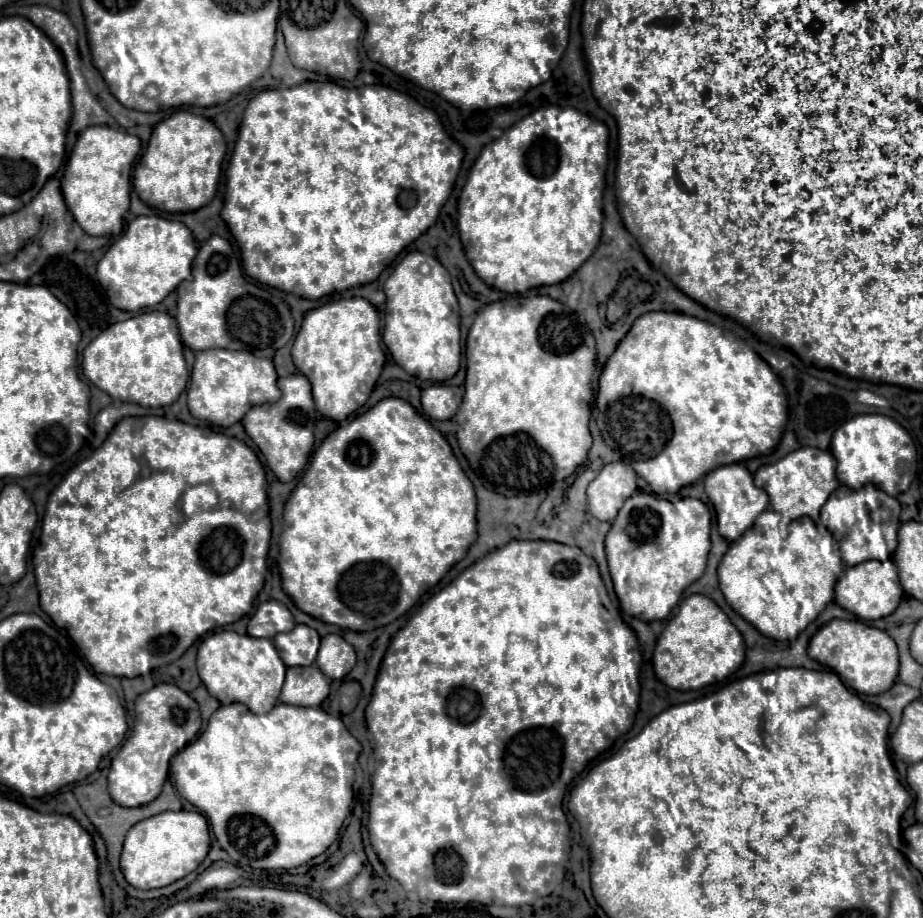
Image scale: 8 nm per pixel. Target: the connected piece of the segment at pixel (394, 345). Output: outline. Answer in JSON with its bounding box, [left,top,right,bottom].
[384,253,460,381]

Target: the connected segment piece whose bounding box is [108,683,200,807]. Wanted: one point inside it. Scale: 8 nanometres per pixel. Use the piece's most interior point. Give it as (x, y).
(167, 719)

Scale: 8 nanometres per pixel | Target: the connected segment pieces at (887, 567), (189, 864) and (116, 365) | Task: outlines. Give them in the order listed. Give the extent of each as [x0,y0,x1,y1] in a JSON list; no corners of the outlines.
[[834,559,902,621],[120,811,210,889],[82,311,188,407]]

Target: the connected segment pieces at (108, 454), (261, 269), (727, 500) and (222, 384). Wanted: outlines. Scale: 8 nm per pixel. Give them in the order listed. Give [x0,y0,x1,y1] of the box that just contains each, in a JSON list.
[[32,415,270,677],[220,81,462,299],[704,463,768,541],[187,349,280,427]]

